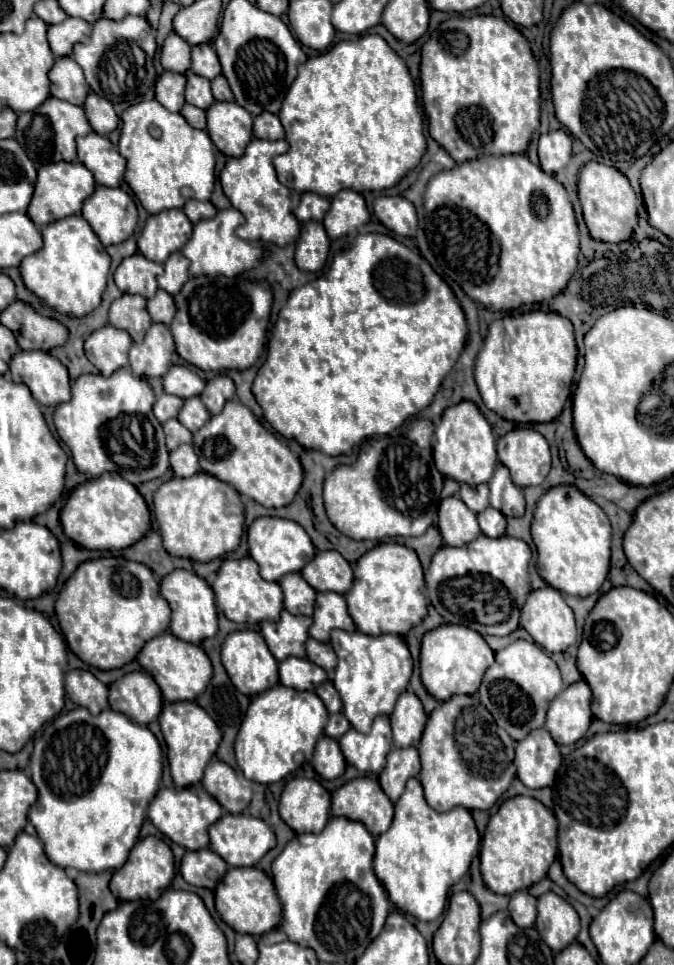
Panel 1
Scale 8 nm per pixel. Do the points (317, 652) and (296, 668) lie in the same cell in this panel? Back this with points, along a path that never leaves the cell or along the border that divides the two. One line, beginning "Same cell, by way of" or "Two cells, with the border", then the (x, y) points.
Two cells, with the border (307, 658), (308, 661), (312, 661), (313, 664), (319, 665), (322, 669), (325, 669), (326, 673), (328, 673), (330, 677)

